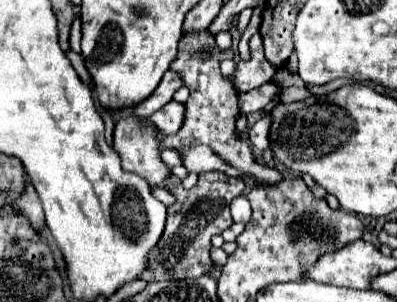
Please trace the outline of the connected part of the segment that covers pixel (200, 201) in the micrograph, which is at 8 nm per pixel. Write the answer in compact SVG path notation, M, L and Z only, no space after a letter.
M206 172L200 174L198 184L192 190L184 190L182 184L168 184L166 188L176 196L176 202L168 206L164 234L160 236L156 250L148 254L148 270L140 274L140 278L146 282L198 278L204 274L214 274L214 278L218 278L218 270L210 258L210 238L232 226L230 202L244 192L242 178L224 178L220 172Z

